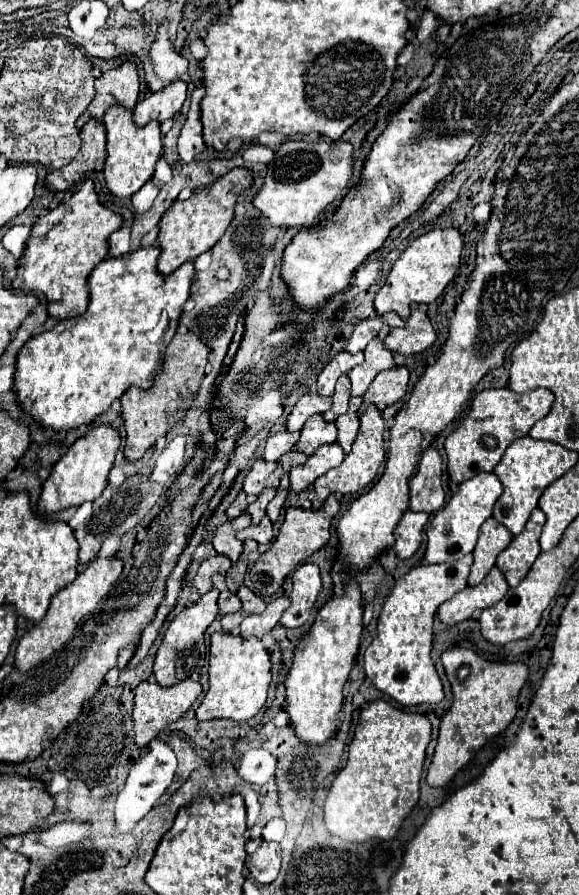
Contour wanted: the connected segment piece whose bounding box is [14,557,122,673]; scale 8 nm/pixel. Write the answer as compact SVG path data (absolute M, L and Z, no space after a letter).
M96 557L96 559L88 565L88 569L76 577L76 581L74 581L72 585L68 585L68 587L64 587L60 593L56 593L54 599L50 601L50 607L48 607L46 617L44 617L38 625L34 625L34 627L20 639L20 643L18 643L18 647L16 647L16 661L14 661L16 669L18 669L20 673L26 673L26 671L30 671L32 667L36 667L38 663L46 661L52 653L60 651L60 649L66 645L66 641L78 633L80 621L82 621L86 615L92 615L92 613L98 613L98 611L100 611L104 597L108 597L110 589L118 583L120 575L122 575L122 561L120 561L118 557L110 557L110 559L100 559L100 557Z

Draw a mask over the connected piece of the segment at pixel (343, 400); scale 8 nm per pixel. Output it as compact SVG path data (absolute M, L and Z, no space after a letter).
M342 375L332 395L332 407L322 415L324 421L336 421L340 415L344 415L348 409L348 399L350 399L350 379L348 375Z

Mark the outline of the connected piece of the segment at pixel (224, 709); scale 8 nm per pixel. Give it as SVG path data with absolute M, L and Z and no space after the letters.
M214 633L210 637L210 687L204 701L196 709L198 721L234 719L246 721L254 717L266 703L270 685L270 653L260 639L242 639L240 635Z

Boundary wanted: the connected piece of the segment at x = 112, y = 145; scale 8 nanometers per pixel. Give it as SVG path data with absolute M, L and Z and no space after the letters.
M110 107L104 115L104 127L108 137L108 157L104 163L106 187L118 199L132 197L154 175L154 165L160 159L162 151L160 123L152 121L146 127L136 127L132 121L132 113L128 109Z

